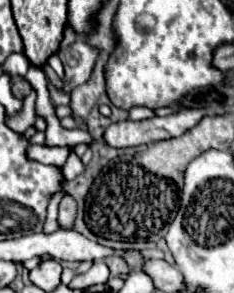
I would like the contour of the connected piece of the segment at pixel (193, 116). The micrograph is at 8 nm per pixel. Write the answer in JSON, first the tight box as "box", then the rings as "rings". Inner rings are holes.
{"box":[105,109,215,147],"rings":[[[183,109],[167,117],[113,123],[105,131],[105,141],[111,147],[135,147],[143,143],[181,137],[185,131],[195,127],[205,115],[215,115],[215,113],[209,113],[207,109]]]}

